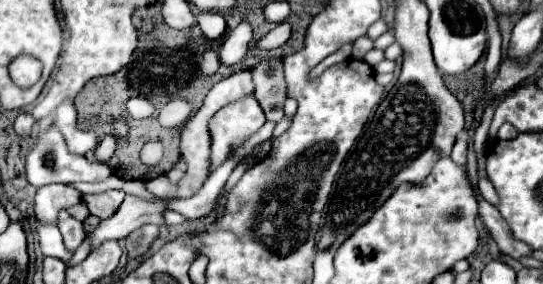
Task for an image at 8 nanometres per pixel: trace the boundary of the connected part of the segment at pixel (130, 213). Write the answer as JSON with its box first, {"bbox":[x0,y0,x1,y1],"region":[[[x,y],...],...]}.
{"bbox":[88,195,166,251],"region":[[[126,195],[122,205],[118,207],[118,213],[106,221],[100,221],[100,225],[92,233],[88,233],[90,249],[94,251],[104,241],[122,241],[130,231],[138,229],[144,223],[162,225],[162,211],[166,211],[164,203],[148,203],[140,197]]]}

